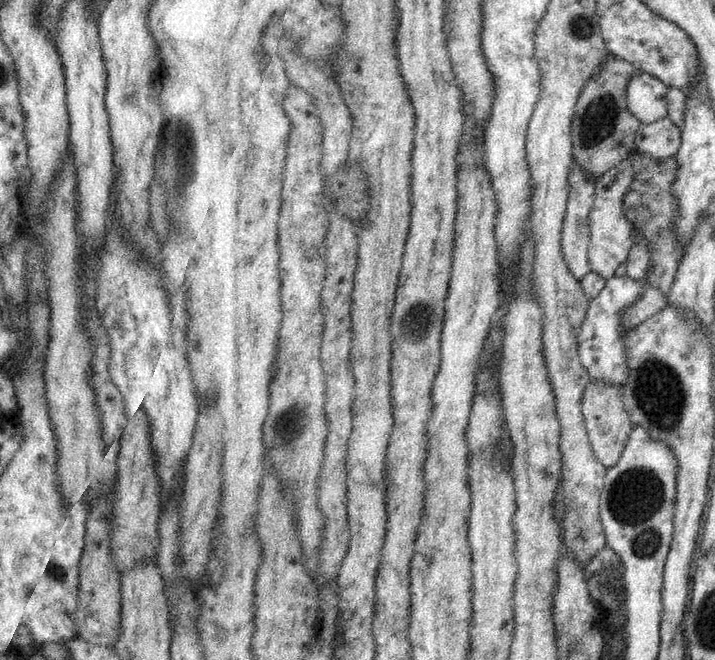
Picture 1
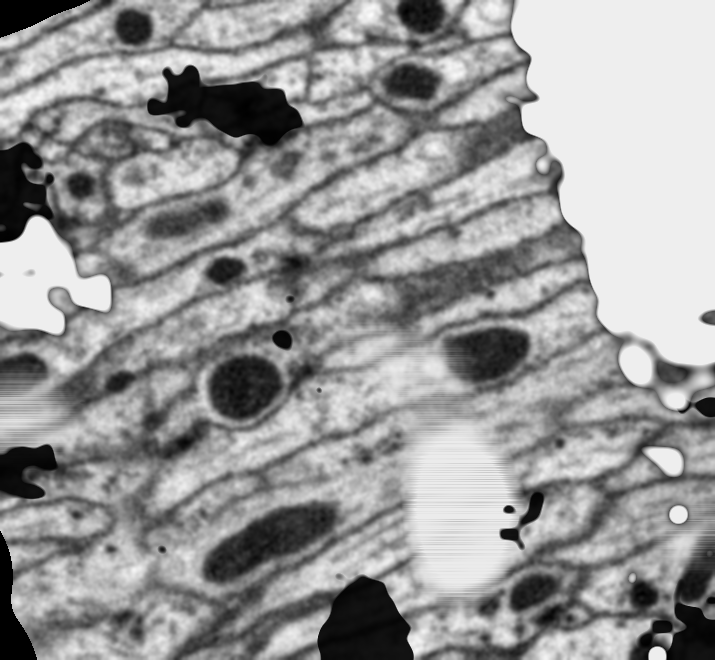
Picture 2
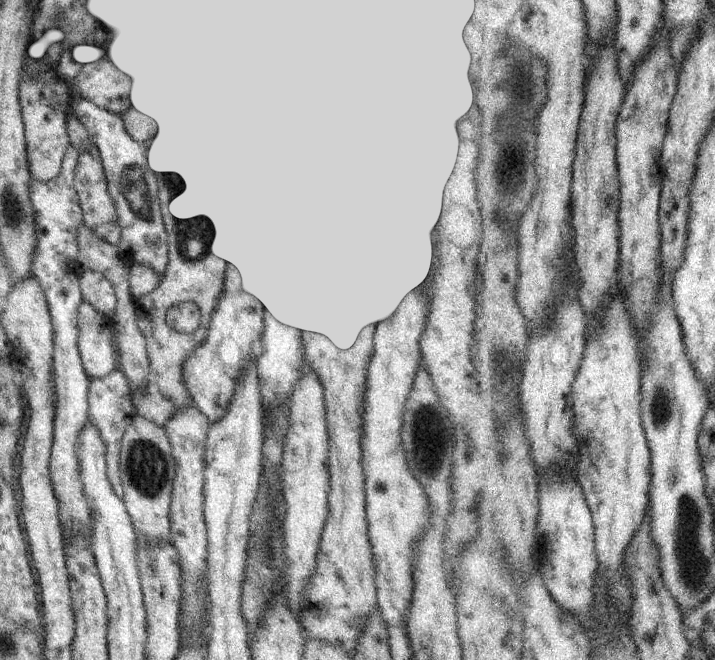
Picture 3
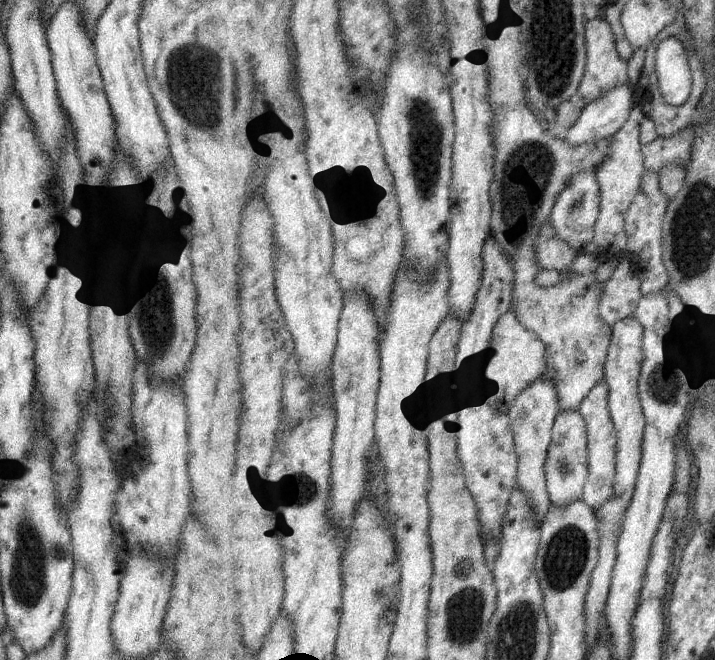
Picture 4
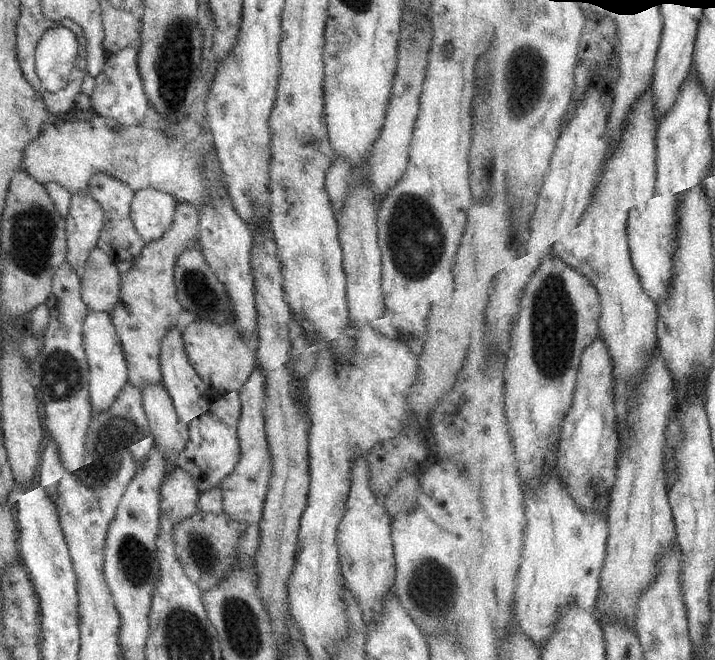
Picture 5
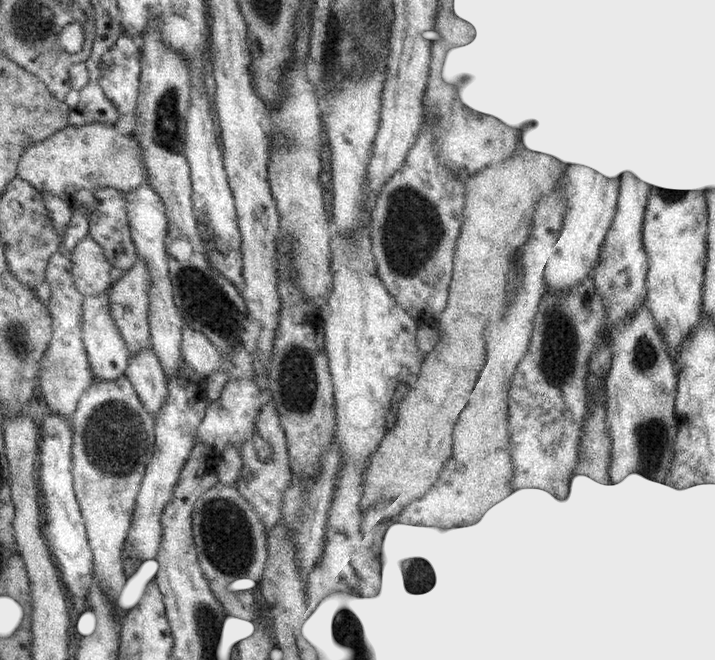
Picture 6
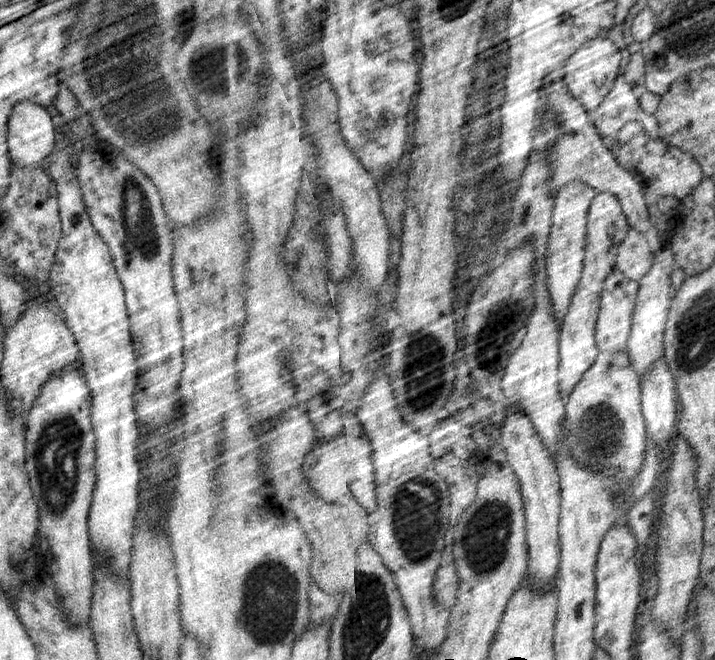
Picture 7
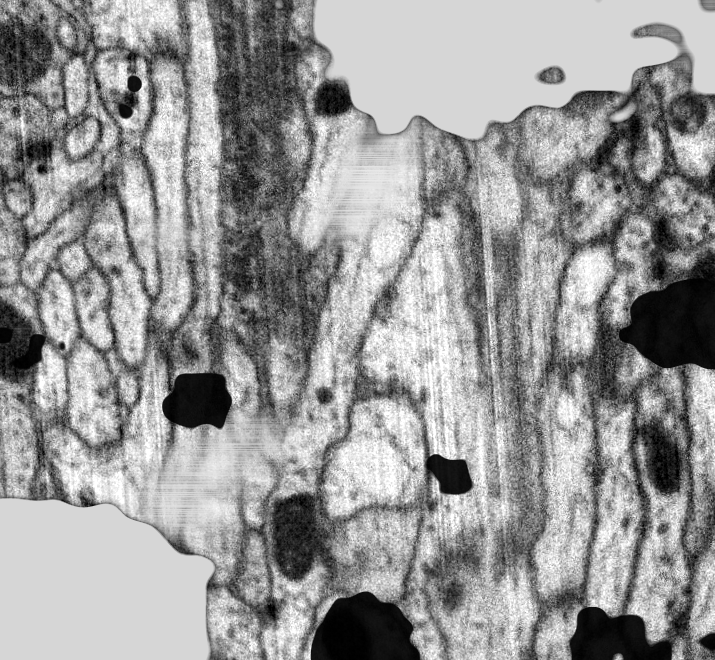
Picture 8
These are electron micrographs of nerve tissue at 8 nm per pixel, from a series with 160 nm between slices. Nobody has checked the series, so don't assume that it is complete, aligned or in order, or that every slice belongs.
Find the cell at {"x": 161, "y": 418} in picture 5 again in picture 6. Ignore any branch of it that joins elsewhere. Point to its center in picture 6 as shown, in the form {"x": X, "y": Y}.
{"x": 141, "y": 370}

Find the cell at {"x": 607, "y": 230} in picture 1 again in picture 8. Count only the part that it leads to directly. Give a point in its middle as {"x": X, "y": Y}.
{"x": 71, "y": 263}

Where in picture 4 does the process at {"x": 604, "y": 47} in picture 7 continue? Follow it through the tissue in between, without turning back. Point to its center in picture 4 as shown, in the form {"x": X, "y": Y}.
{"x": 604, "y": 118}

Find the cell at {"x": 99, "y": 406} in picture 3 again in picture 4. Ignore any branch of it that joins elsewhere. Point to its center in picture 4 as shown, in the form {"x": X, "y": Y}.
{"x": 603, "y": 438}

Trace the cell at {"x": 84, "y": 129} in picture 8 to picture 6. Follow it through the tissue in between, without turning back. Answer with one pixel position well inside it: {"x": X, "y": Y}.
{"x": 70, "y": 164}

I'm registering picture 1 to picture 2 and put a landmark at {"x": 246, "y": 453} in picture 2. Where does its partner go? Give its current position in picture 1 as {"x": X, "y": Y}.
{"x": 292, "y": 166}

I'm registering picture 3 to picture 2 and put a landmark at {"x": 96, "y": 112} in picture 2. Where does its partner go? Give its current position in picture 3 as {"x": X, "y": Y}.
{"x": 55, "y": 172}

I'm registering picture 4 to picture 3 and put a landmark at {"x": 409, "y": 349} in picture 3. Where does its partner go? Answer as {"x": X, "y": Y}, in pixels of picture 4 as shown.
{"x": 305, "y": 349}

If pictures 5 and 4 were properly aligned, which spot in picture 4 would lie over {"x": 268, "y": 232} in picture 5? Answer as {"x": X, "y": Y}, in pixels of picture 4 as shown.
{"x": 458, "y": 238}

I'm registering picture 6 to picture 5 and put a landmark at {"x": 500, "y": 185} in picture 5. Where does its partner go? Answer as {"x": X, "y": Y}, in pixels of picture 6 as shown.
{"x": 495, "y": 180}

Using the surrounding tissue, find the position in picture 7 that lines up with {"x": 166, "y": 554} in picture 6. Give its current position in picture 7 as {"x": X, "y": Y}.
{"x": 552, "y": 551}

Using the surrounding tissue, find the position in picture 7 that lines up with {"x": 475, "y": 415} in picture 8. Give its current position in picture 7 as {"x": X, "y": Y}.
{"x": 242, "y": 429}

